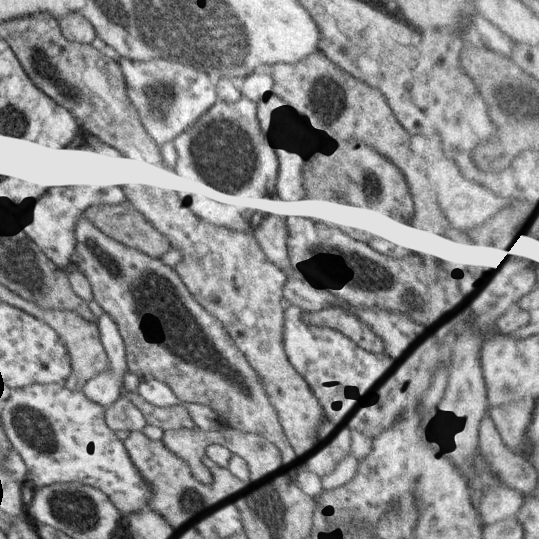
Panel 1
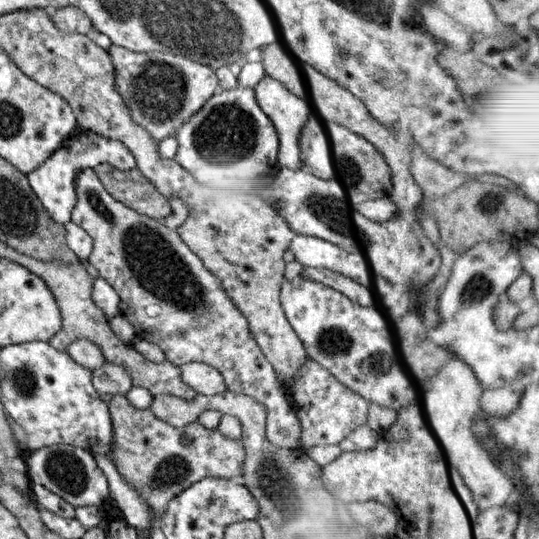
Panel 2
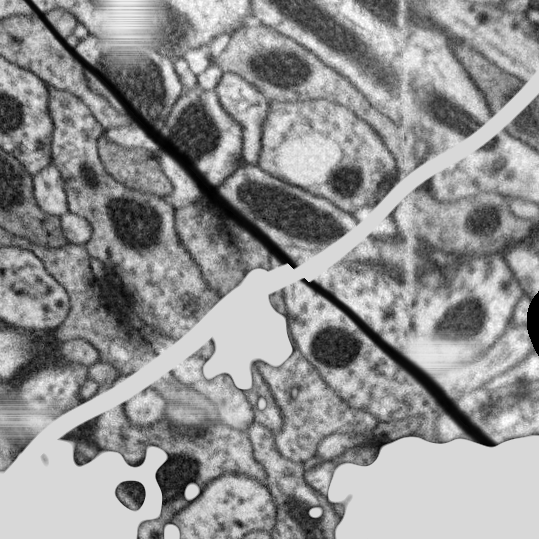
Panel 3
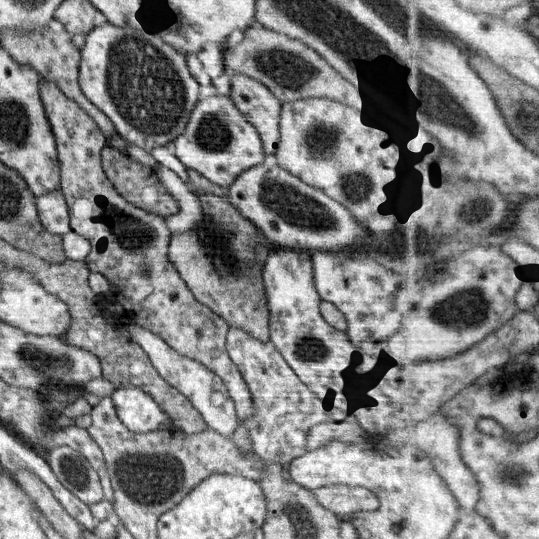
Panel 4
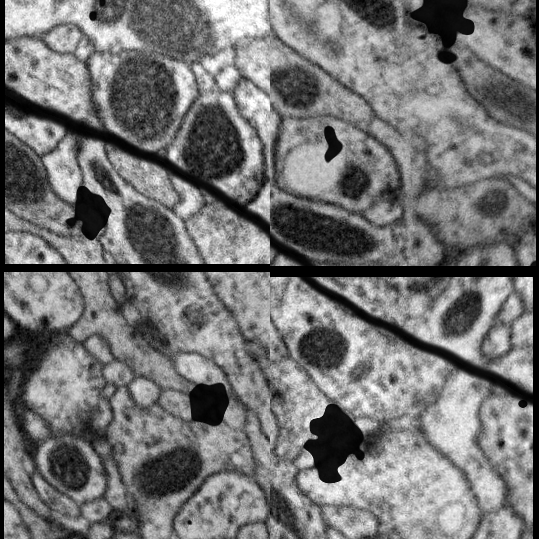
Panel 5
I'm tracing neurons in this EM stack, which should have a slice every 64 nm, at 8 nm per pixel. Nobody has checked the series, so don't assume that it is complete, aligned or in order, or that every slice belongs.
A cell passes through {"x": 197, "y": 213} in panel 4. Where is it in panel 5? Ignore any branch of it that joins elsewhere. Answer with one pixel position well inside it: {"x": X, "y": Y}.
{"x": 191, "y": 201}

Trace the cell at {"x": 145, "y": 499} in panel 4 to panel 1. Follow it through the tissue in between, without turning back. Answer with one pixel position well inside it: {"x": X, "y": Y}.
{"x": 177, "y": 496}

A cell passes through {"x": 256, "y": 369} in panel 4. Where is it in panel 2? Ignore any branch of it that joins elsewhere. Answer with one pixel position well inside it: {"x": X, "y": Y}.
{"x": 328, "y": 412}

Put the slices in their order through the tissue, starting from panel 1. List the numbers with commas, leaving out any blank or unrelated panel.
1, 2, 5, 3, 4

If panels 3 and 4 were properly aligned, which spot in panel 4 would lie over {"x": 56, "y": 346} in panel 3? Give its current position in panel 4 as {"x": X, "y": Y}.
{"x": 58, "y": 354}

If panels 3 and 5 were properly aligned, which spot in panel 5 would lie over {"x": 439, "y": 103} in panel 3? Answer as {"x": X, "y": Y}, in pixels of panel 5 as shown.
{"x": 441, "y": 107}

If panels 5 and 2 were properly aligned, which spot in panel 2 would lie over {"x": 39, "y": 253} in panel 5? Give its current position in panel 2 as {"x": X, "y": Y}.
{"x": 21, "y": 277}

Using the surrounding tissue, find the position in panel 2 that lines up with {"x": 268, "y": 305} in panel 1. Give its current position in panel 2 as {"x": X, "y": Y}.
{"x": 270, "y": 262}

